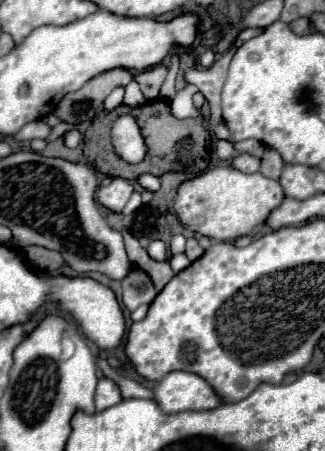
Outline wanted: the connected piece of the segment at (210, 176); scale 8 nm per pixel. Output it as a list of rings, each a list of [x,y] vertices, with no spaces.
[[[218,166],[178,186],[174,210],[178,220],[188,230],[220,242],[234,242],[236,238],[246,236],[254,228],[262,226],[270,212],[284,202],[284,198],[286,196],[278,180],[270,180],[260,172],[244,174],[232,166]]]

